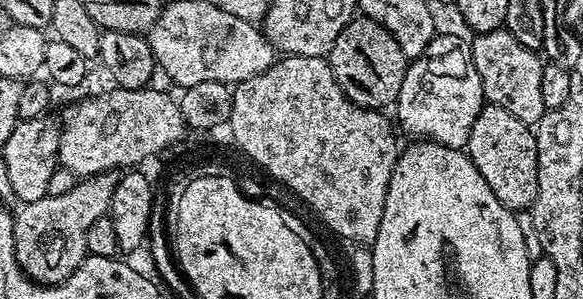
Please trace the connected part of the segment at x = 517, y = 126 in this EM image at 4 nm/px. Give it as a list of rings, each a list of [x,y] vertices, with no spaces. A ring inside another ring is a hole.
[[[486,104],[479,111],[479,119],[475,119],[475,127],[471,127],[467,152],[479,175],[487,179],[487,187],[495,191],[495,199],[499,199],[499,203],[514,211],[528,210],[532,206],[539,187],[539,167],[537,134],[530,126],[503,111],[503,107]]]

